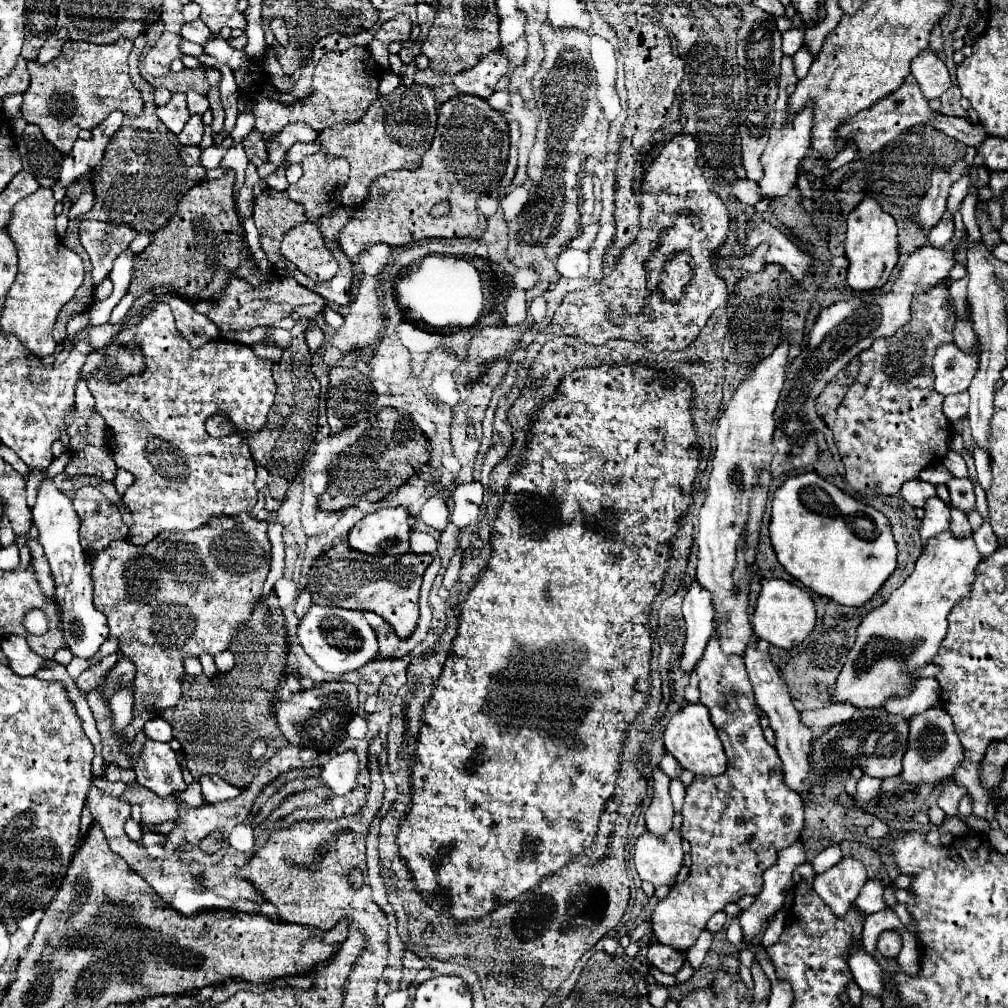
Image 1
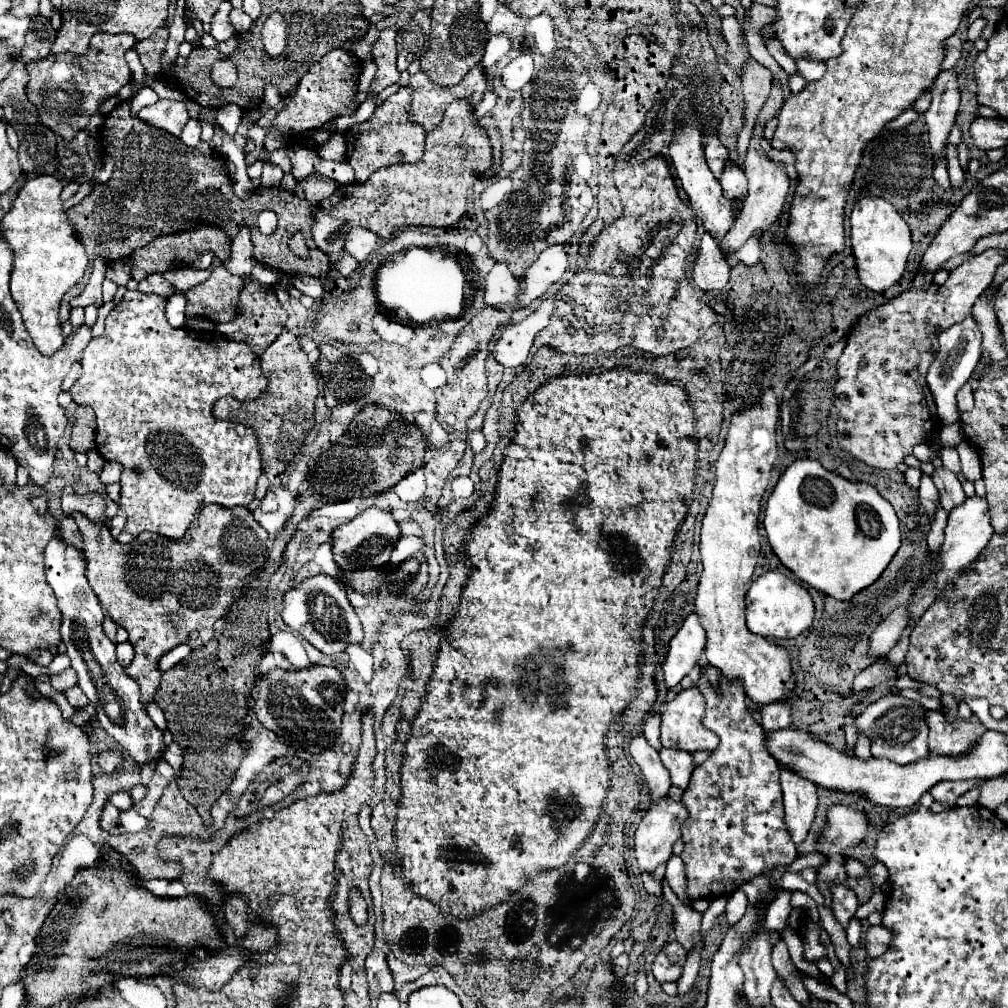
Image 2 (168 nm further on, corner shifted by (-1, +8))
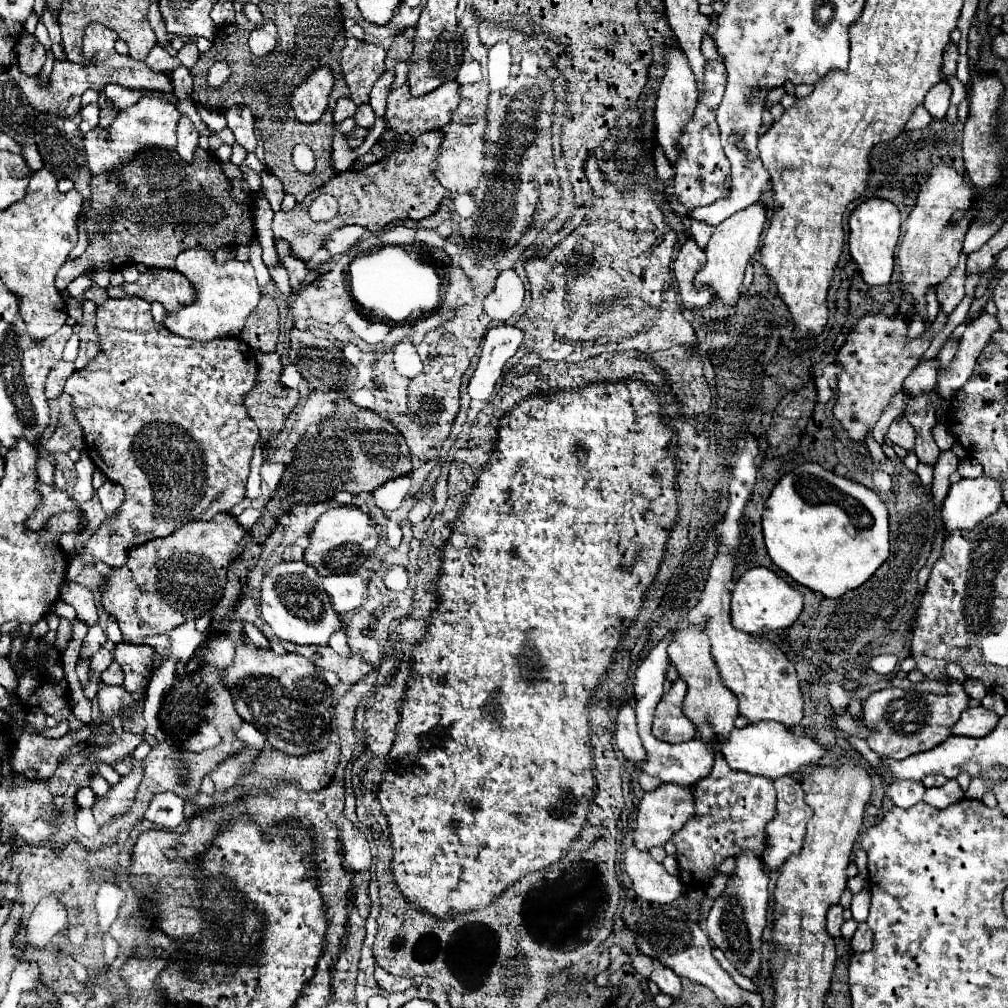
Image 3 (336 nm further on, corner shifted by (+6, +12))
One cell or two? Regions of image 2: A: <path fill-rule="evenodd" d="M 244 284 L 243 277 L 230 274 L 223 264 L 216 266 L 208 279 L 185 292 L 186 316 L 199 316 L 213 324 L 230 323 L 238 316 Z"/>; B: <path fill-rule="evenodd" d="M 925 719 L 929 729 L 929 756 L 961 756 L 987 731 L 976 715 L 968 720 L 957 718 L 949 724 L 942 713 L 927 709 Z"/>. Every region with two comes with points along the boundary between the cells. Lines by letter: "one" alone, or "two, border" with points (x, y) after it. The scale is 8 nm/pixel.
A: one
B: one

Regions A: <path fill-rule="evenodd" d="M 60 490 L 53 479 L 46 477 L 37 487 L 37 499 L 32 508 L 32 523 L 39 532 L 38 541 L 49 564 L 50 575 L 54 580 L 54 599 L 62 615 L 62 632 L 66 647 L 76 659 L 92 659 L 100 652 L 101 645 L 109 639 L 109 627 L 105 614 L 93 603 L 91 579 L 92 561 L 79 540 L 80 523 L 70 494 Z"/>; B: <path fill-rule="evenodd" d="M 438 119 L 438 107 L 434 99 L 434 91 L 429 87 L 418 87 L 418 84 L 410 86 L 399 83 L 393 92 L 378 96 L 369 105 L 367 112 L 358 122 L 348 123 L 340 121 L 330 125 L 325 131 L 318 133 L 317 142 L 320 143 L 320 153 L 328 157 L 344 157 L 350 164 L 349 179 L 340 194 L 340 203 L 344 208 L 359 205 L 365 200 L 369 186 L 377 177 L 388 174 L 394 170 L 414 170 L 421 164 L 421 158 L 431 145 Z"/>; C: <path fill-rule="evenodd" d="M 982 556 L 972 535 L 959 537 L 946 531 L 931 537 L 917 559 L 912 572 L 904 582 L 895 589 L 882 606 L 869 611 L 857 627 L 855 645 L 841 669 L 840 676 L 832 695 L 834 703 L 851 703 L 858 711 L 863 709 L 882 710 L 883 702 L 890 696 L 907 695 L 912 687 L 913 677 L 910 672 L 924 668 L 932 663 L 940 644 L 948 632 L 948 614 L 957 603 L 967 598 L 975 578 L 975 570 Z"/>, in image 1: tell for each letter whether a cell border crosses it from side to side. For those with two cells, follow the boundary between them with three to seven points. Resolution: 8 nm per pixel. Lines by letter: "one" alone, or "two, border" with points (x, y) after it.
A: one
B: one
C: one

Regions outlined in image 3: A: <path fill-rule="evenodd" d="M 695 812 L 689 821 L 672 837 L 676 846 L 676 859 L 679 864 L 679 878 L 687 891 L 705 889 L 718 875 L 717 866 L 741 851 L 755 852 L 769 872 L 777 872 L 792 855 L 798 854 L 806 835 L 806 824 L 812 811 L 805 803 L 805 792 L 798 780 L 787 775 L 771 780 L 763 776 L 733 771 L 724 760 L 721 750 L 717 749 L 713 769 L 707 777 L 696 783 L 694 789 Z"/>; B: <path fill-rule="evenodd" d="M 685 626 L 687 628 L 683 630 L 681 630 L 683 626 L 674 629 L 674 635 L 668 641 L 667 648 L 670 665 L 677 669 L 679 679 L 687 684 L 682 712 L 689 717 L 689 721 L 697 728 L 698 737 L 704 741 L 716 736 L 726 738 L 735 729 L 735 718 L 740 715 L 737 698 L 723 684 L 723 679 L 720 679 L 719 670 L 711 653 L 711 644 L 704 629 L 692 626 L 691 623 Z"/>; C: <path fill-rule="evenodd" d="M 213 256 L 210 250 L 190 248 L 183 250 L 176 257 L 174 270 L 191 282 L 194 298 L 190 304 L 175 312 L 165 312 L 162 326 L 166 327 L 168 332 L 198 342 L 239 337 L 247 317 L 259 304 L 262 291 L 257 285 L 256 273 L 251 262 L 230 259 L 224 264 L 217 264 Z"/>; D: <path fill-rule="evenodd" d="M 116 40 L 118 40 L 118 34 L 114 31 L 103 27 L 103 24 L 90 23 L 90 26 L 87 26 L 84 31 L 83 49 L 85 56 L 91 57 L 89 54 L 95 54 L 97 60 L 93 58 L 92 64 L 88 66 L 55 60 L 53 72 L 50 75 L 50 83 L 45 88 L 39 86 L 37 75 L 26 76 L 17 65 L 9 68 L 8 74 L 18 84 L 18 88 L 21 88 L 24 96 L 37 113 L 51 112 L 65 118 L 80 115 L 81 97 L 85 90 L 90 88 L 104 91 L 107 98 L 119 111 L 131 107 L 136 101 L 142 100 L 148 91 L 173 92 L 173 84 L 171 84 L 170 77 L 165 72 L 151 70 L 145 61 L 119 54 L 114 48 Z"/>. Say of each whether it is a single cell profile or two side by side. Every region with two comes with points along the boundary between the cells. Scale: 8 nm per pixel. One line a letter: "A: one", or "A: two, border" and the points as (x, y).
A: two, border (774, 781), (775, 814), (764, 827), (765, 849), (761, 856)
B: one
C: one
D: two, border (104, 90), (109, 83), (114, 83), (126, 88), (141, 88), (145, 92)

